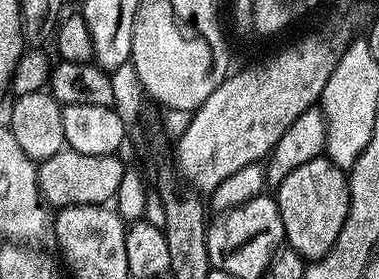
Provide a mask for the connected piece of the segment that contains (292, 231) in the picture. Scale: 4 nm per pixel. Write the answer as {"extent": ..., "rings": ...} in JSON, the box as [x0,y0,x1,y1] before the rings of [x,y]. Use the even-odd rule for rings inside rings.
{"extent":[277,156,349,262],"rings":[[[326,156],[309,159],[309,163],[301,163],[297,171],[285,175],[283,182],[277,186],[277,200],[281,211],[281,223],[286,244],[297,251],[308,262],[319,261],[337,243],[337,235],[341,235],[341,227],[345,223],[345,215],[349,211],[349,187],[347,173],[339,169]]]}

